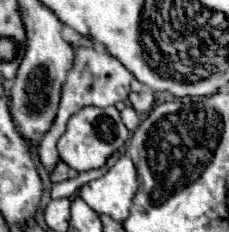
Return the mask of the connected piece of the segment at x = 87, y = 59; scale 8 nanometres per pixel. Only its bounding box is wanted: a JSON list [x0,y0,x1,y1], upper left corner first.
[40,46,132,174]

